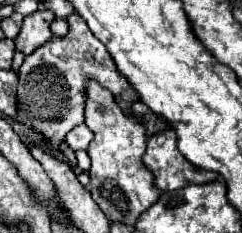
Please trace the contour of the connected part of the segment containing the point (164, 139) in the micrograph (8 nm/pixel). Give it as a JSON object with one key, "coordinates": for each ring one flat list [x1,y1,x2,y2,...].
{"coordinates":[[172,128,148,138,144,154,146,168,154,174,160,190,178,190,188,184,208,184,218,178,216,172,192,166,176,148,176,132]]}

